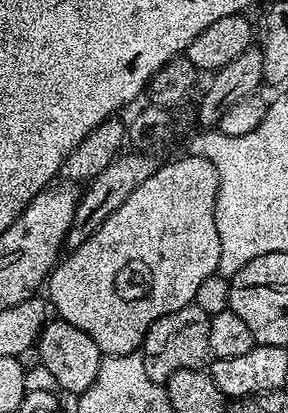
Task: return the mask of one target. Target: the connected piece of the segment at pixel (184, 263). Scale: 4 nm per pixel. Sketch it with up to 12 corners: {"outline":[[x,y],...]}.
{"outline":[[184,154],[71,249],[55,315],[104,356],[217,275],[218,170]]}

